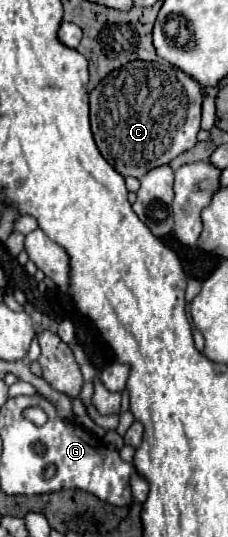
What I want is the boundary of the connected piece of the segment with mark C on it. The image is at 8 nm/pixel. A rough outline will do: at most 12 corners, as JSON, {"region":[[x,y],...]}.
{"region":[[126,64],[90,92],[104,160],[142,178],[194,148],[200,84]]}

